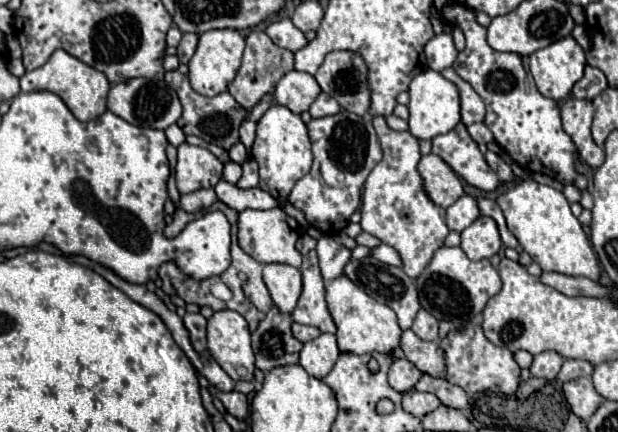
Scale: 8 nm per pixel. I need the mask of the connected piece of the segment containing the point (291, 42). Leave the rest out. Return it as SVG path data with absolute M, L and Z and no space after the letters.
M282 18L278 22L272 22L268 28L266 28L266 34L272 38L272 42L280 48L286 48L286 50L300 50L302 46L306 46L308 38L304 36L304 32L300 32L290 18Z

